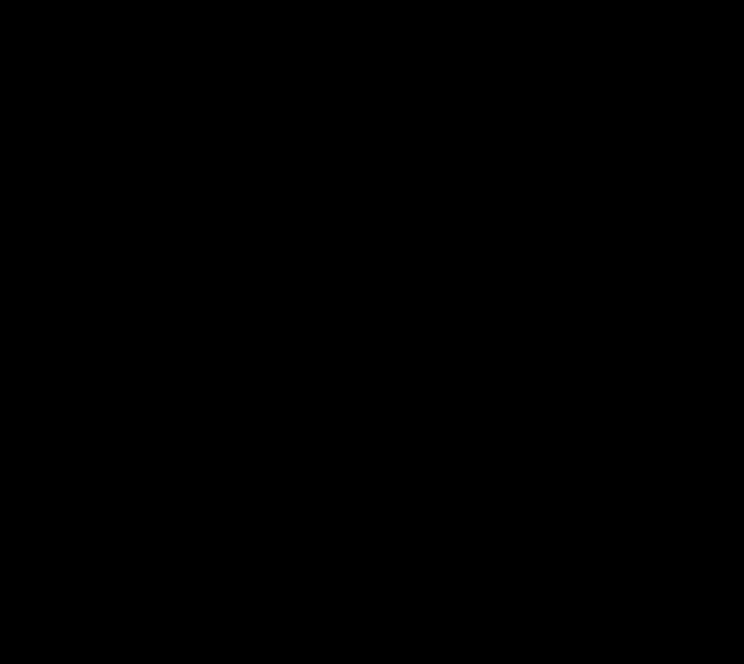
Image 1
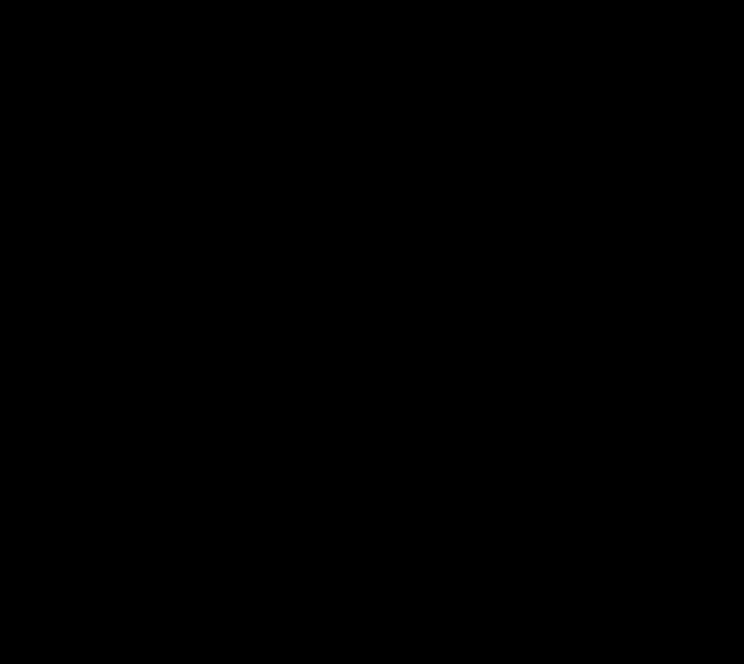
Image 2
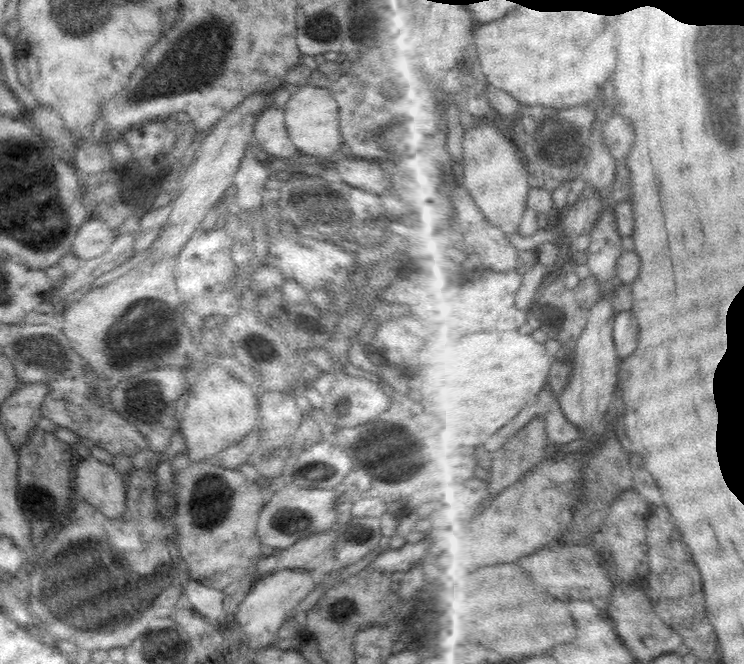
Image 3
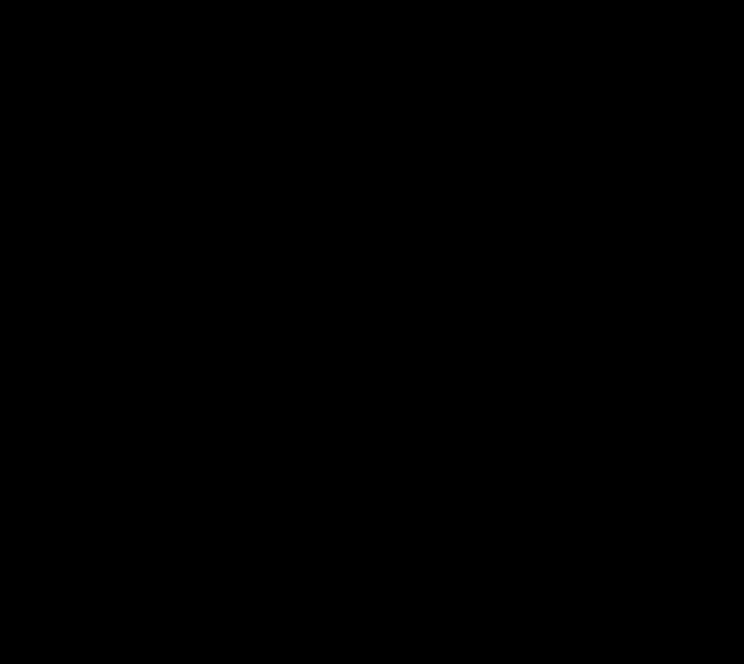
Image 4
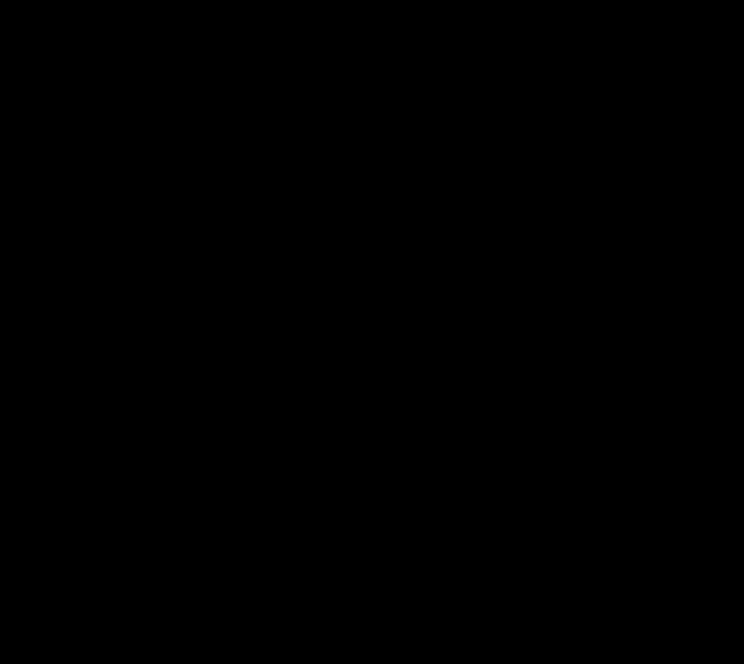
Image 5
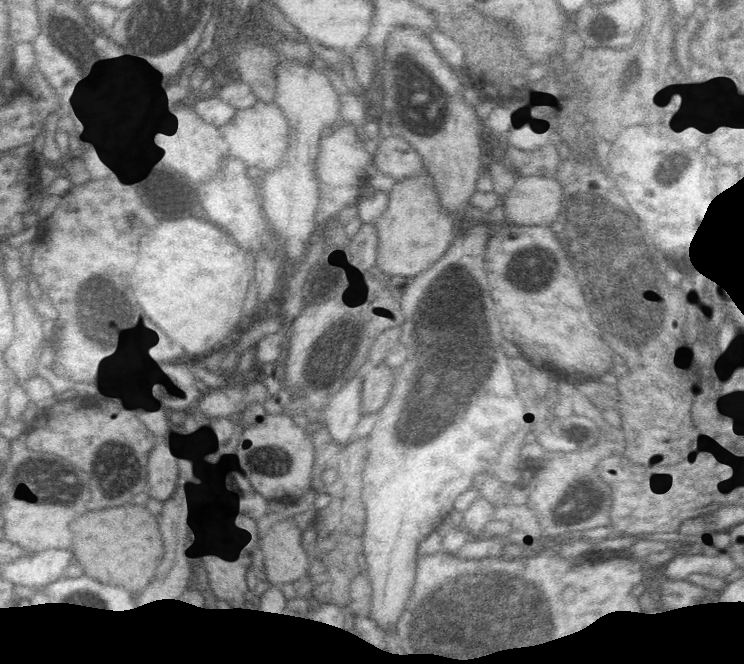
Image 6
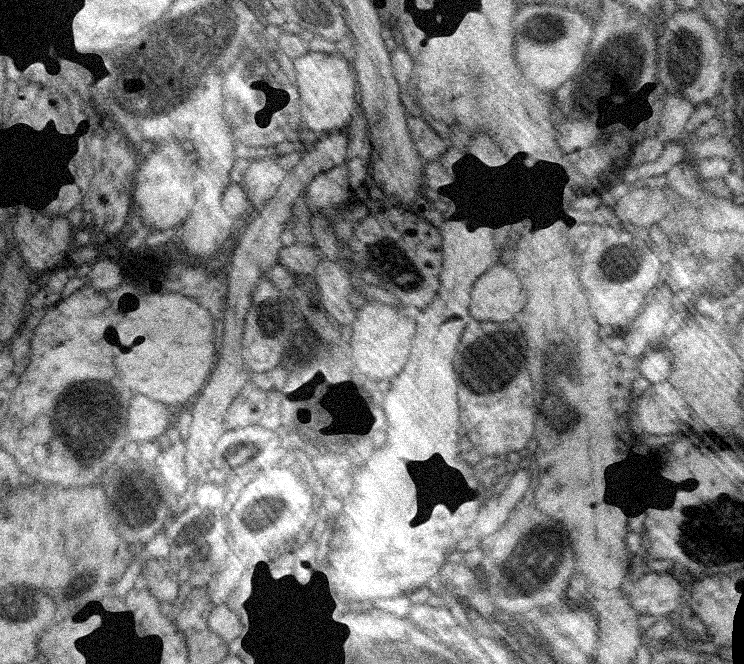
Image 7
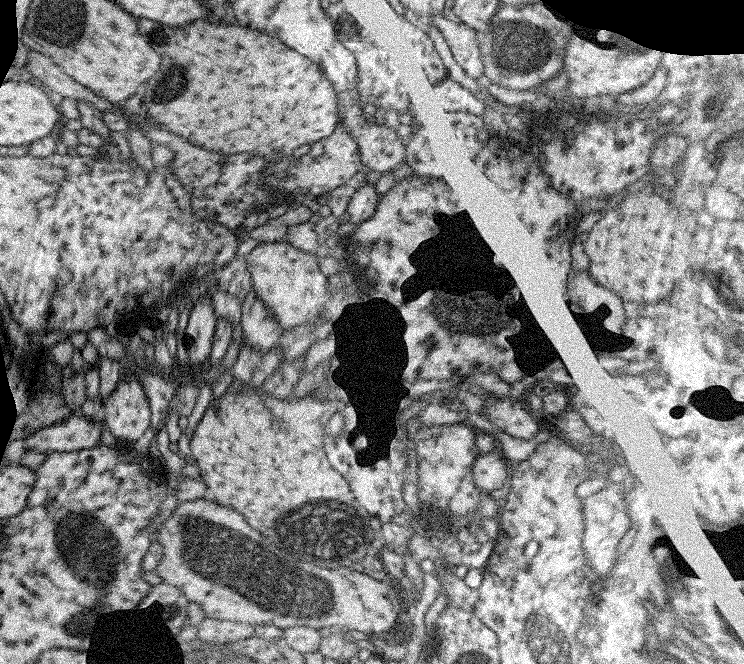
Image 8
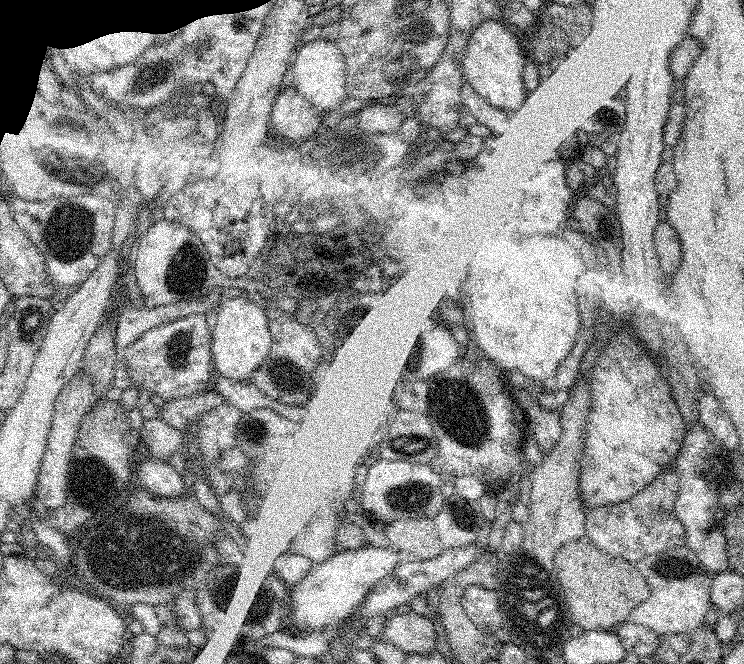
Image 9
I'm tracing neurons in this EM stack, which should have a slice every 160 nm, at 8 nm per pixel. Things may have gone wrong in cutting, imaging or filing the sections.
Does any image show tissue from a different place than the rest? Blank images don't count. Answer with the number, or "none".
8

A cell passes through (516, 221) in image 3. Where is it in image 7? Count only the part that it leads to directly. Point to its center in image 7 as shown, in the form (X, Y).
(163, 189)

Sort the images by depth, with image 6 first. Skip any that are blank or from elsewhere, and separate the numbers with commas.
6, 7, 9, 3

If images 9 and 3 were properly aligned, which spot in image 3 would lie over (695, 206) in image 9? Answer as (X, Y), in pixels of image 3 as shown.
(665, 298)

